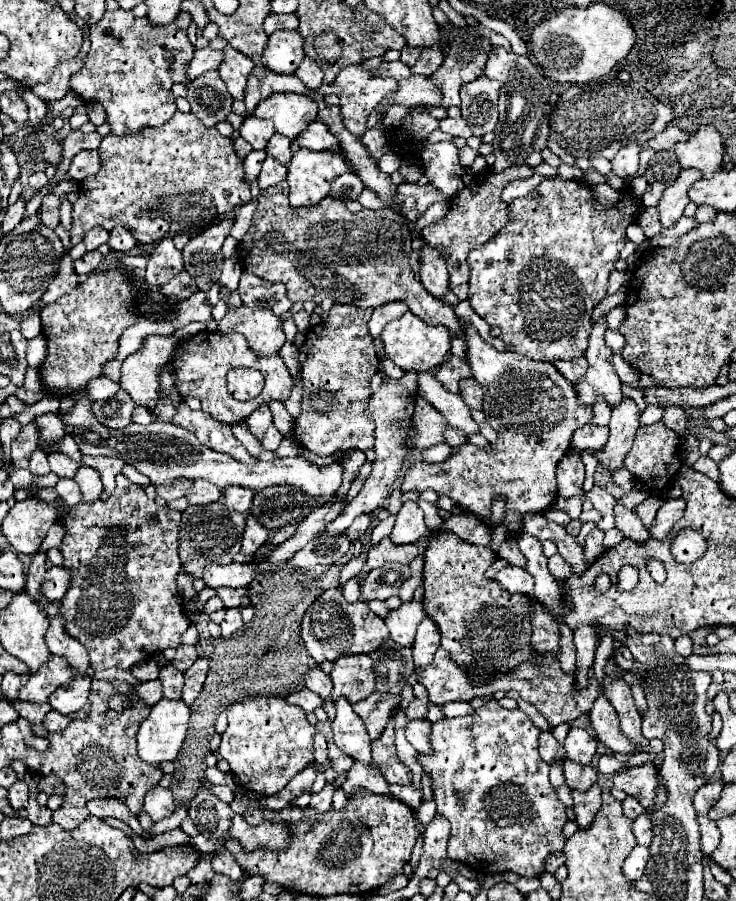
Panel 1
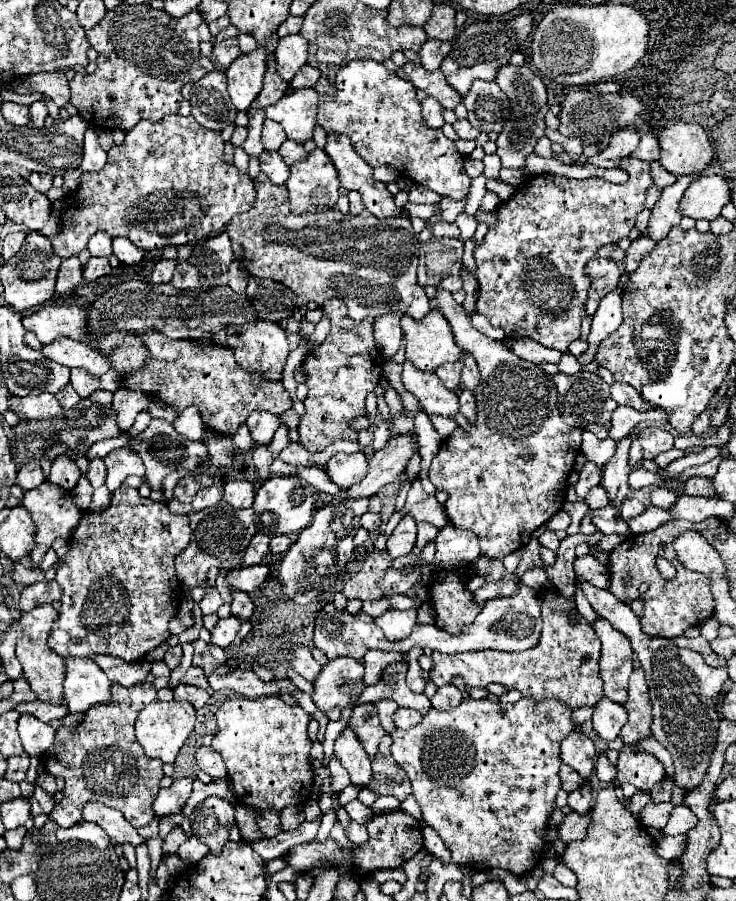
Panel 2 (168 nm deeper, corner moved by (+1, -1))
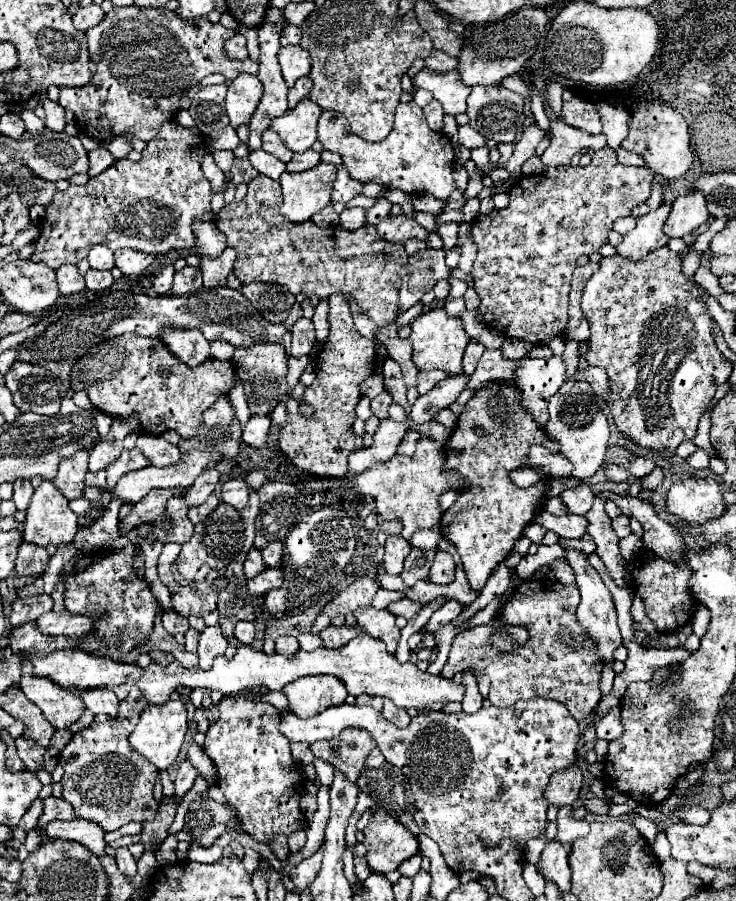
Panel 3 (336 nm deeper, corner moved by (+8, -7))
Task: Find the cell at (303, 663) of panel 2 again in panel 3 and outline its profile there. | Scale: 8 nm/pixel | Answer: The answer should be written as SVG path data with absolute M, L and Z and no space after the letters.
M278 637L276 639L276 653L284 655L284 657L294 657L298 655L300 645L296 641L296 637Z

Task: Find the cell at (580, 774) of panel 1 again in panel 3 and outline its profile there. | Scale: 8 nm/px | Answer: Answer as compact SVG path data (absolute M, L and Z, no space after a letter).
M564 805L558 811L558 835L556 839L562 843L572 843L578 837L586 837L590 831L590 825L586 819L574 819L574 807Z

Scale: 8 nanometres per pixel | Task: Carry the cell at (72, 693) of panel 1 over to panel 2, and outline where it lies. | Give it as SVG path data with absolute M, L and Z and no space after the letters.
M31 701L31 703L19 703L15 705L15 711L21 715L33 715L43 723L51 723L53 719L63 719L67 715L67 705L51 705L43 701Z

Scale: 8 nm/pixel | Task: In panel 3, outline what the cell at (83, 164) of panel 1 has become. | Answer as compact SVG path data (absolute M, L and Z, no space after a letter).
M102 145L98 149L94 149L94 151L90 151L88 153L88 159L90 159L90 169L88 169L88 175L90 177L102 173L106 167L110 167L116 161Z

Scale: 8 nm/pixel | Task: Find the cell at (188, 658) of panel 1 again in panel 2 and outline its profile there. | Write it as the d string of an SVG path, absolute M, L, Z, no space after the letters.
M181 645L169 647L169 651L165 653L163 661L167 663L167 667L169 667L169 669L175 669L175 667L181 663Z

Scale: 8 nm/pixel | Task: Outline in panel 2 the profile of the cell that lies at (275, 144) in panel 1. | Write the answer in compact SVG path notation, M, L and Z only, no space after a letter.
M287 139L287 141L281 145L279 155L283 157L283 161L285 161L287 165L293 165L295 161L303 161L303 157L307 155L307 151L303 149L301 143L295 143L295 141L289 141L289 139Z

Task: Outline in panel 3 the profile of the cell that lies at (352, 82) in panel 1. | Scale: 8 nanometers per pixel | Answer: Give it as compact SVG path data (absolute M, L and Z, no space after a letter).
M400 103L396 107L394 129L390 135L380 143L370 143L352 133L344 115L336 111L322 111L318 119L318 141L324 145L326 151L340 153L348 173L354 179L378 181L390 189L402 189L404 193L430 193L440 201L448 201L450 193L456 189L452 169L454 169L454 147L450 139L442 133L434 133L422 109L414 103Z

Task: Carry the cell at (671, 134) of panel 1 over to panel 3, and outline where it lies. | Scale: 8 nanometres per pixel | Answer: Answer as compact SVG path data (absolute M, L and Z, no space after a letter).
M620 147L620 149L616 149L616 153L618 153L618 161L620 161L622 165L644 165L644 159L642 159L640 155L632 153L632 151L624 151L624 149Z

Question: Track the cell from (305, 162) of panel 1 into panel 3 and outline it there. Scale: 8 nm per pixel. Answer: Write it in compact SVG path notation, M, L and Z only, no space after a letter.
M318 163L302 173L282 173L282 207L280 213L292 223L304 223L314 213L330 203L332 179L336 167L332 163Z

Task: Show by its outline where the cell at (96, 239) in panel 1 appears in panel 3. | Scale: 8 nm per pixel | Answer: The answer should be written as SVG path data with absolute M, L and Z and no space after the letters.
M94 245L88 253L88 261L90 261L92 269L112 269L114 267L112 251L104 245Z

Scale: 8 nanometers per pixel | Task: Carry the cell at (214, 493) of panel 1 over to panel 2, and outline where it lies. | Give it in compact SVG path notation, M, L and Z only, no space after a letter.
M213 485L213 487L209 487L209 489L199 491L199 493L195 495L195 499L191 501L191 505L193 505L195 511L201 511L201 509L205 509L205 507L217 505L219 501L221 501L221 491Z

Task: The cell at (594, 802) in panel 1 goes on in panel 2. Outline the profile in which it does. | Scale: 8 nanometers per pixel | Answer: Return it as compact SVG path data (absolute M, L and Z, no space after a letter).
M571 811L569 815L565 815L565 819L559 825L559 839L565 845L569 845L571 841L581 841L587 833L589 821L591 821L591 815L579 815Z

